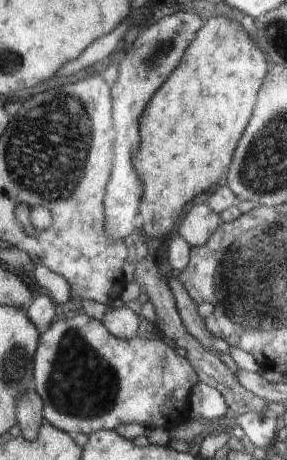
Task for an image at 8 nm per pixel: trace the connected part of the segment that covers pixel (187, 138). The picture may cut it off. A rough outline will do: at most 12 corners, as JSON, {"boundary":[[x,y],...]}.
{"boundary":[[213,16],[140,118],[142,235],[226,176],[269,65]]}

